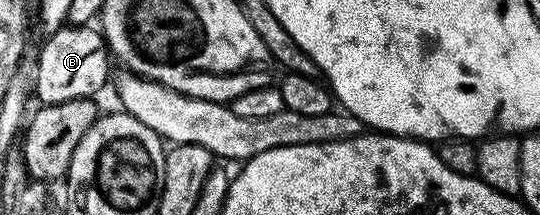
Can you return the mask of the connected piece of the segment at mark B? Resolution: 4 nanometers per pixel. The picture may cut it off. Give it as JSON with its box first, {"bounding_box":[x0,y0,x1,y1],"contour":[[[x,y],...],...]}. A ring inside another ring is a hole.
{"bounding_box":[35,25,111,104],"contour":[[[64,25],[58,29],[53,35],[48,36],[44,40],[45,44],[40,44],[39,50],[40,55],[38,57],[38,77],[35,86],[35,95],[41,98],[40,102],[42,104],[46,103],[62,103],[63,101],[71,101],[72,99],[88,99],[90,97],[96,96],[96,91],[100,89],[101,86],[104,85],[105,82],[110,82],[111,79],[111,71],[109,75],[109,63],[111,64],[111,56],[109,53],[108,47],[105,45],[105,36],[101,34],[100,30],[94,29],[92,26],[72,26],[72,25]]]}

